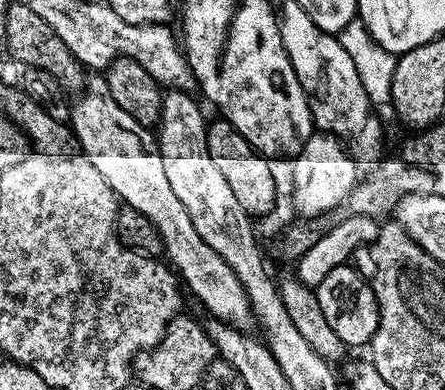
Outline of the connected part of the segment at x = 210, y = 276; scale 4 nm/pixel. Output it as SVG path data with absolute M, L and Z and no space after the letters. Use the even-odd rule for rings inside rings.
M97 77L94 83L92 80L78 99L81 100L77 104L74 102L71 107L71 131L75 136L75 143L81 146L80 154L89 159L91 165L99 169L99 173L103 173L107 185L111 185L111 189L124 206L139 209L139 213L143 213L143 217L147 217L147 221L155 225L161 237L164 254L166 256L169 254L168 262L172 270L179 276L180 282L184 284L188 292L190 289L202 305L213 314L212 318L222 323L231 323L242 329L248 328L249 319L251 323L251 308L247 293L239 277L235 277L231 265L227 265L227 261L223 261L223 257L219 257L219 253L215 253L215 249L211 249L211 245L207 245L203 237L195 233L195 225L191 225L191 217L187 217L187 208L183 206L183 201L179 201L179 197L175 197L175 192L167 181L161 148L155 142L154 132L148 127L139 125L139 121L135 121L131 113L123 113L123 109L115 105L115 100L111 97L104 78Z

